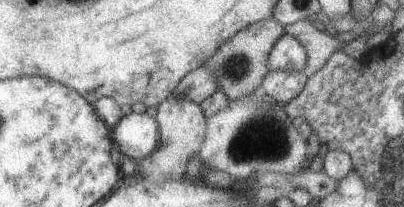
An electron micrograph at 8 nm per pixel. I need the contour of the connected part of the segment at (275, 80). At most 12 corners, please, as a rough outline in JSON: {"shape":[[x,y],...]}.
{"shape":[[271,70],[263,91],[287,104],[305,88],[304,71]]}

